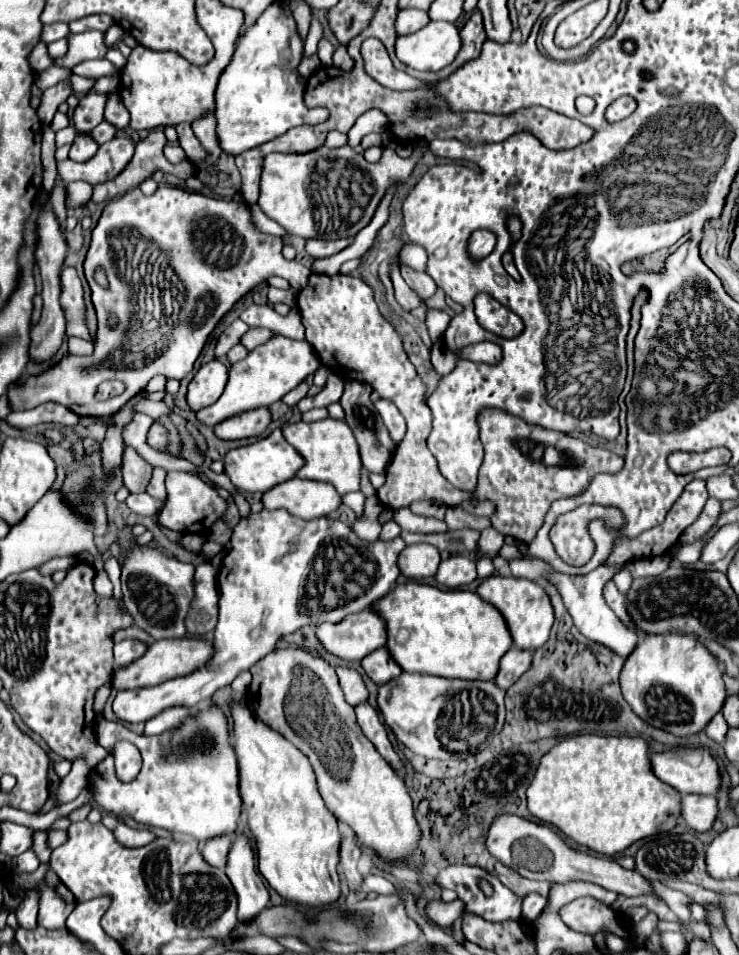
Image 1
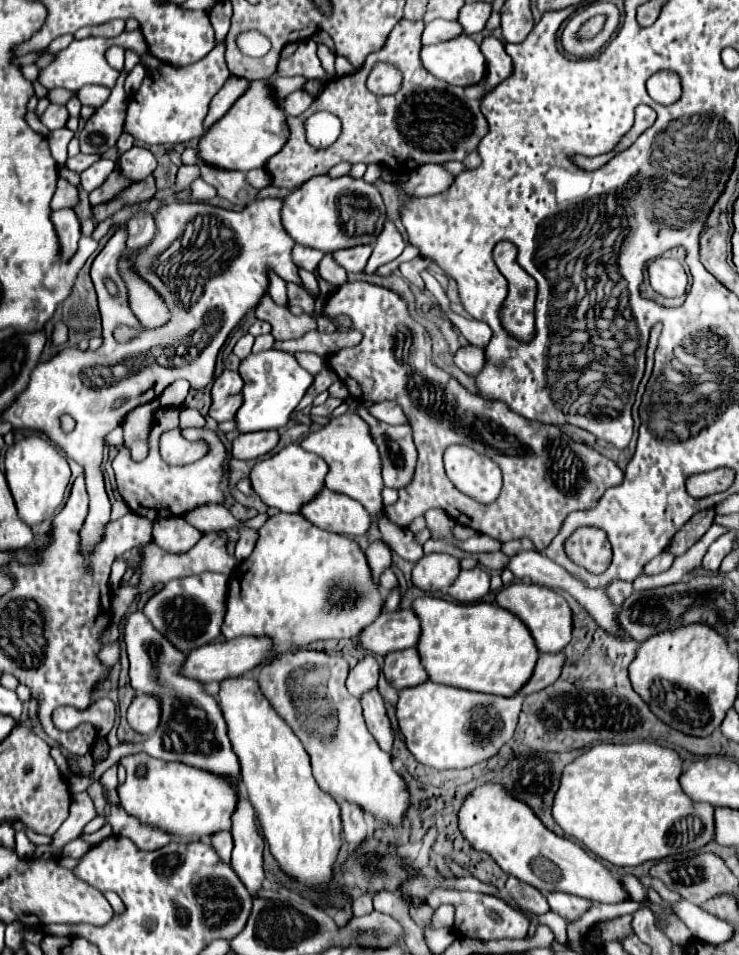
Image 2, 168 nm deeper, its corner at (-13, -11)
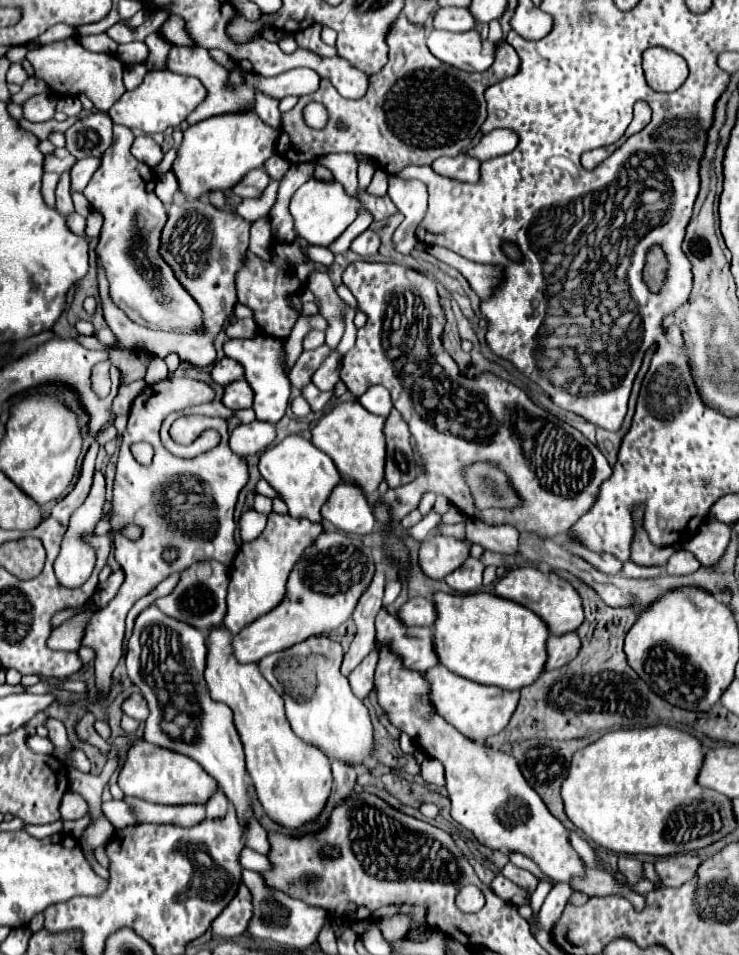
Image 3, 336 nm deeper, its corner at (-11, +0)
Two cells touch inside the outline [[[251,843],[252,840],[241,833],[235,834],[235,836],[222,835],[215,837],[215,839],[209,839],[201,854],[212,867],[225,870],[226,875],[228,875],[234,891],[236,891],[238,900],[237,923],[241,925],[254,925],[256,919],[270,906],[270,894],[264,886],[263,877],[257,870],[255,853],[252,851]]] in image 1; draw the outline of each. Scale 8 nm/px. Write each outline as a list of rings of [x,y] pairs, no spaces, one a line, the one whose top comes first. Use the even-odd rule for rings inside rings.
[[[235,834],[225,867],[226,875],[236,891],[237,923],[241,925],[254,925],[256,919],[270,906],[270,894],[257,870],[251,843],[248,836]]]
[[[229,834],[209,839],[201,855],[212,867],[225,870],[228,864],[228,852],[231,851],[233,841],[235,841],[235,836]]]

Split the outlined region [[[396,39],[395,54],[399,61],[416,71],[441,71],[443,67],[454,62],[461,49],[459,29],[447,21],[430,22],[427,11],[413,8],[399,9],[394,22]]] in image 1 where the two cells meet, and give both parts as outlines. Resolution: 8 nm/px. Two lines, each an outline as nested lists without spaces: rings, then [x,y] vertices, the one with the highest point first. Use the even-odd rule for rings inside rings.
[[[413,8],[399,9],[394,22],[395,31],[398,36],[411,35],[419,31],[421,27],[430,22],[427,11]]]
[[[447,21],[428,22],[411,35],[398,36],[395,54],[416,71],[441,71],[454,62],[461,49],[459,29]]]

